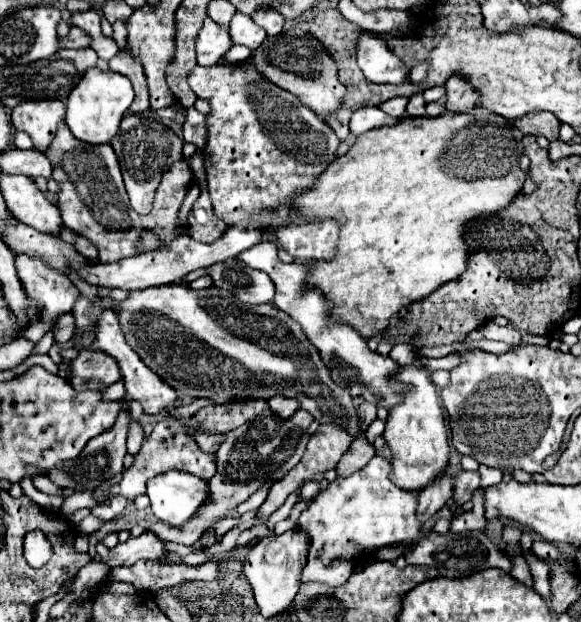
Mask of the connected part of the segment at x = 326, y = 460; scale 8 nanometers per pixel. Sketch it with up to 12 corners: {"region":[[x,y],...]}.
{"region":[[321,424],[293,470],[271,486],[255,520],[265,524],[291,492],[337,466],[351,444]]}

